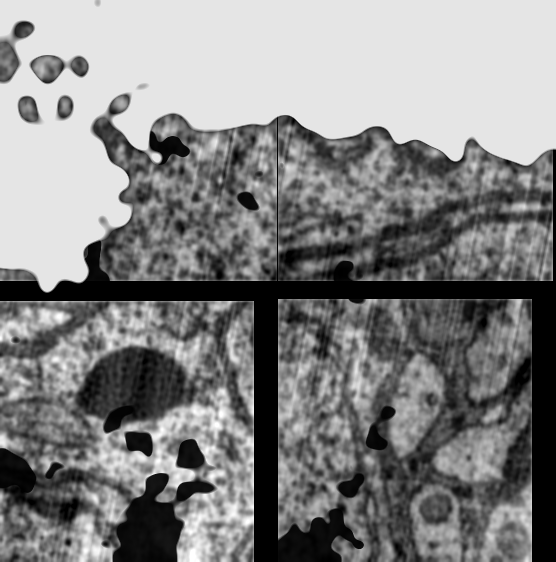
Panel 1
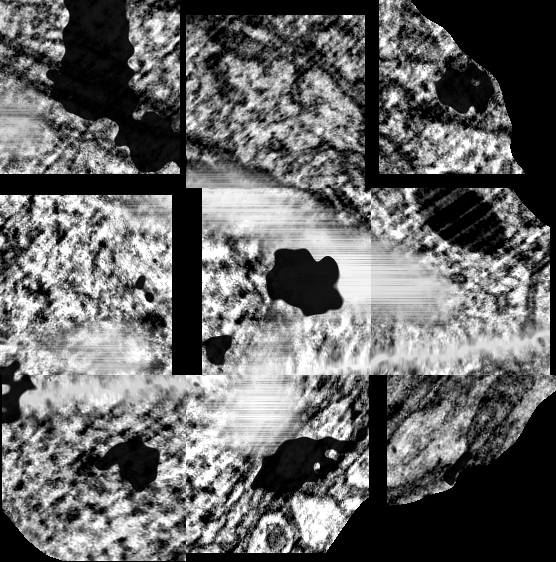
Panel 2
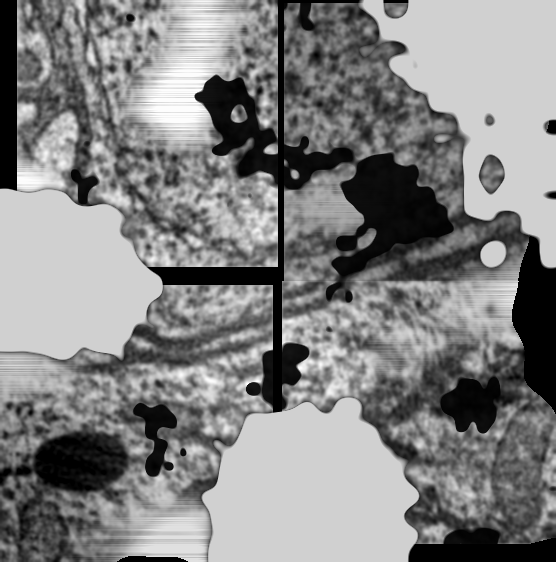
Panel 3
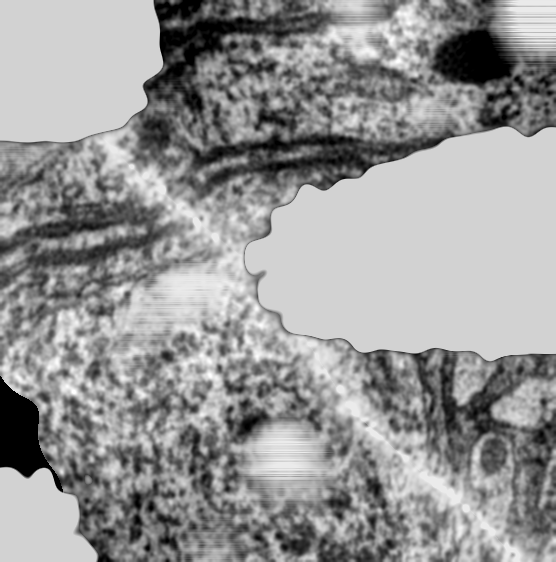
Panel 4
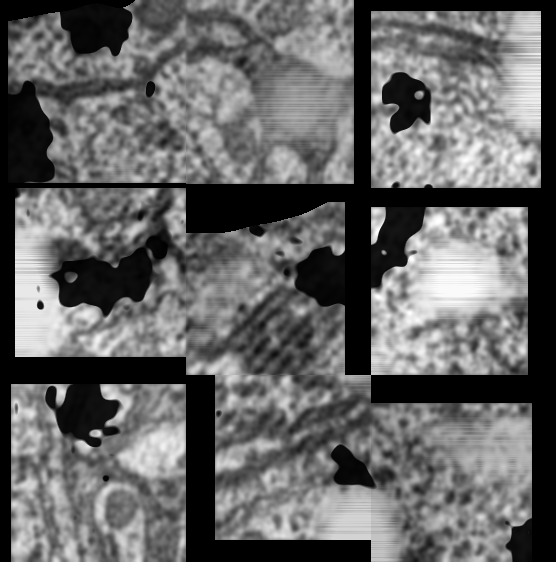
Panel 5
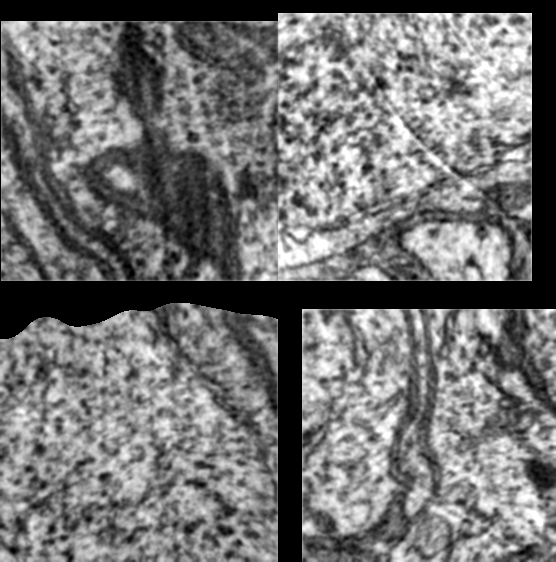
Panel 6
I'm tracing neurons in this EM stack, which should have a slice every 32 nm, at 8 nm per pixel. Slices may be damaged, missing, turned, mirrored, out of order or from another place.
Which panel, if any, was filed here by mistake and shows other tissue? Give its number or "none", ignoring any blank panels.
none

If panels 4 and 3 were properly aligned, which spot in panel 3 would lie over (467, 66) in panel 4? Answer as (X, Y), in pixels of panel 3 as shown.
(85, 450)

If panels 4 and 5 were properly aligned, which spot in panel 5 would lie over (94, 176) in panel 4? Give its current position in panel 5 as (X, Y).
(236, 378)

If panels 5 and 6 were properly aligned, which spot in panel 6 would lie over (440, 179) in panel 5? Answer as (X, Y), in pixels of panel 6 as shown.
(489, 75)

